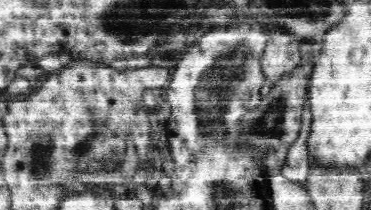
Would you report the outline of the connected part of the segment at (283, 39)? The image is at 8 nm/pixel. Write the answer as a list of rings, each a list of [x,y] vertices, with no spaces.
[[[272,32],[260,58],[266,81],[278,84],[286,73],[292,73],[300,64],[301,40],[290,32]]]

